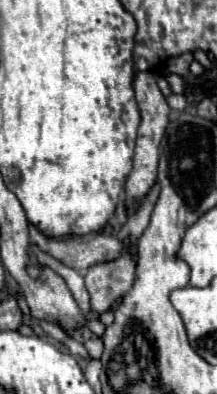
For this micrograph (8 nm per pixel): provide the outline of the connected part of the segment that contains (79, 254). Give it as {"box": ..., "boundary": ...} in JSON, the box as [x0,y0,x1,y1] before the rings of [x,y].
{"box":[28,225,124,275],"boundary":[[[28,225],[30,241],[36,243],[44,253],[72,267],[80,275],[92,265],[100,263],[100,259],[116,259],[116,255],[124,253],[124,245],[114,235],[88,235],[82,239],[50,239],[38,233],[32,225]]]}

